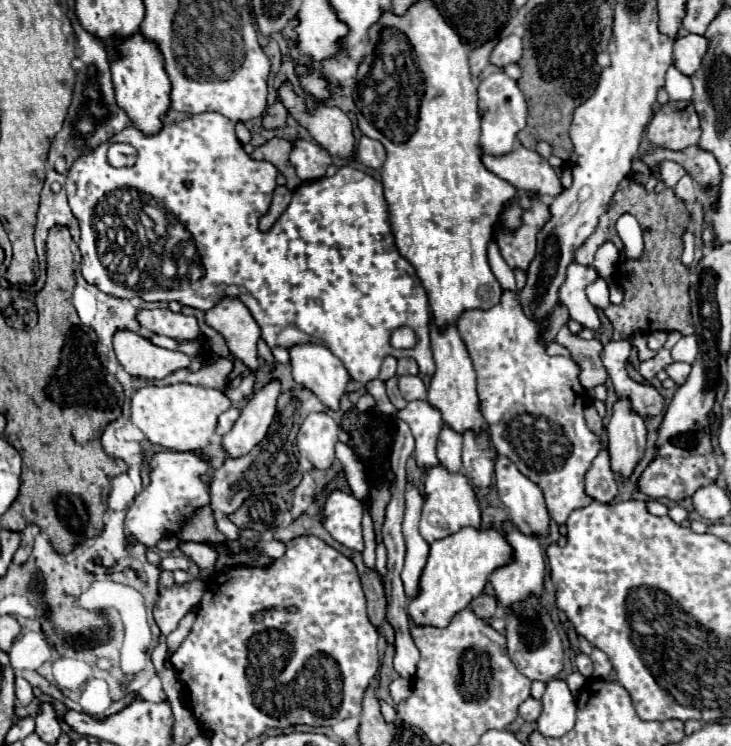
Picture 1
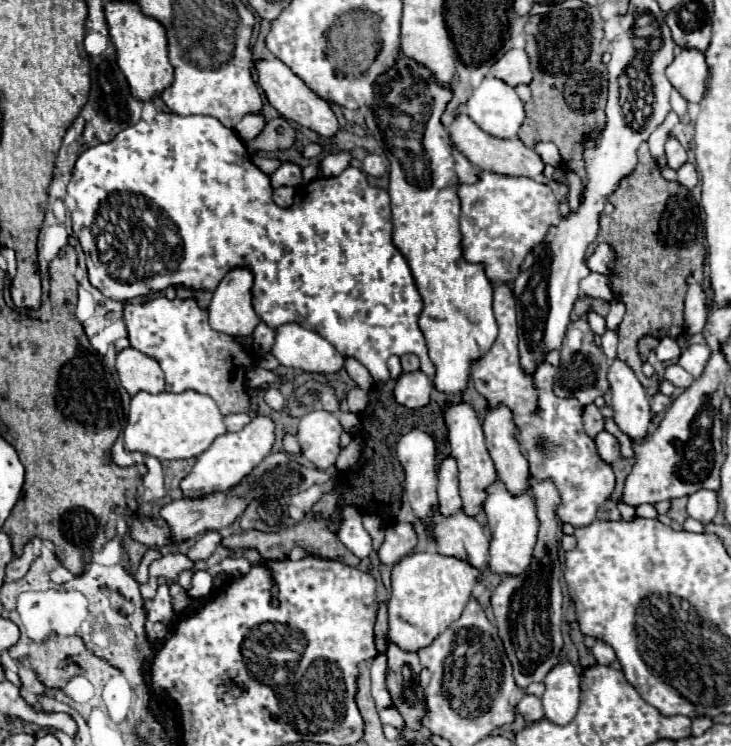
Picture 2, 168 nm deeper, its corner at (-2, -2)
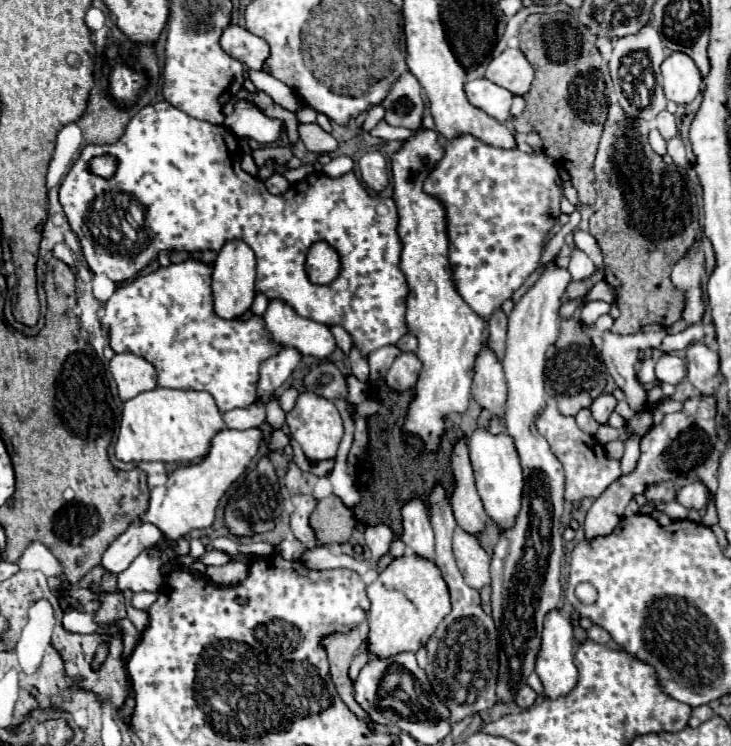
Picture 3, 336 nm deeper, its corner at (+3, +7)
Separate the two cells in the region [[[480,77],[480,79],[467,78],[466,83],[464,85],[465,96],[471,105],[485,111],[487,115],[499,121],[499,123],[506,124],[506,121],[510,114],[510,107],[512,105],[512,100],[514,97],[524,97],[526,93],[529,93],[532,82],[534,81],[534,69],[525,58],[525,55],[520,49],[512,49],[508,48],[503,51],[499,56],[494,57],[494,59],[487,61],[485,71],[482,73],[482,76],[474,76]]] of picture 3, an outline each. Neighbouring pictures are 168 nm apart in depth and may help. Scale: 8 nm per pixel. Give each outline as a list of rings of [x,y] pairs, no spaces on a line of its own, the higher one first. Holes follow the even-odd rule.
[[[508,48],[487,61],[482,76],[507,89],[512,96],[524,97],[534,81],[534,69],[520,49]]]
[[[483,76],[474,77],[480,79],[471,81],[471,78],[467,78],[464,85],[465,96],[469,103],[485,111],[499,123],[506,124],[514,96],[504,87],[499,87]]]

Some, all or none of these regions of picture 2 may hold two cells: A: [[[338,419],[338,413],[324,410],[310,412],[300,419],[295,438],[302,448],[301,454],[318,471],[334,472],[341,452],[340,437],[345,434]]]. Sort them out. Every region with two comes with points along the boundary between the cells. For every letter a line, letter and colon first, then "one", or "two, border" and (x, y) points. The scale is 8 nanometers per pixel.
A: one

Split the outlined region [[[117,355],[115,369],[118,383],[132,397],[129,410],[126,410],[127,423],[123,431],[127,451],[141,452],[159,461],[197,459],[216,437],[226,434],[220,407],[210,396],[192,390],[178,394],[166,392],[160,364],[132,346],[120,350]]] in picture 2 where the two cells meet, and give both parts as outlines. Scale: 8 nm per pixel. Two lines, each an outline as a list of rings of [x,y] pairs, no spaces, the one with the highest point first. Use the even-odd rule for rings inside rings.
[[[129,346],[117,352],[115,369],[118,383],[133,397],[141,391],[158,394],[165,391],[165,377],[154,358]]]
[[[192,390],[187,392],[162,391],[158,394],[141,391],[131,398],[129,410],[126,410],[127,423],[123,431],[123,442],[127,451],[163,460],[197,459],[208,450],[216,437],[226,434],[220,407],[207,394]]]

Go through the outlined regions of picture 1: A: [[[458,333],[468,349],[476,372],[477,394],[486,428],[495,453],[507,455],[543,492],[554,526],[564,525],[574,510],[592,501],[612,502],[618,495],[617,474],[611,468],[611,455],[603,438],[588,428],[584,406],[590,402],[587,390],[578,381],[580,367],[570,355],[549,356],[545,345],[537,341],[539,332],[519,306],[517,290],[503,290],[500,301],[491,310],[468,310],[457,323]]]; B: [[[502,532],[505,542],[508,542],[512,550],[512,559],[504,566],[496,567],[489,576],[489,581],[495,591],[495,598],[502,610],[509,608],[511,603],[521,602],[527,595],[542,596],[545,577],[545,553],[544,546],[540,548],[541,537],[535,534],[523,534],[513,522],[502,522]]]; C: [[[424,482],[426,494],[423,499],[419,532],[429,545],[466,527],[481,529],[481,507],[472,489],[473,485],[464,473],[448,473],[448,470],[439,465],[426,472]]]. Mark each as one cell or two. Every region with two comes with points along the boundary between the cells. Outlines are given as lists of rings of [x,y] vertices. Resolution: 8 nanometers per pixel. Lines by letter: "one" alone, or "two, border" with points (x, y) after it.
A: two, border (605, 445), (591, 461), (584, 479), (584, 490), (593, 500)
B: one
C: one

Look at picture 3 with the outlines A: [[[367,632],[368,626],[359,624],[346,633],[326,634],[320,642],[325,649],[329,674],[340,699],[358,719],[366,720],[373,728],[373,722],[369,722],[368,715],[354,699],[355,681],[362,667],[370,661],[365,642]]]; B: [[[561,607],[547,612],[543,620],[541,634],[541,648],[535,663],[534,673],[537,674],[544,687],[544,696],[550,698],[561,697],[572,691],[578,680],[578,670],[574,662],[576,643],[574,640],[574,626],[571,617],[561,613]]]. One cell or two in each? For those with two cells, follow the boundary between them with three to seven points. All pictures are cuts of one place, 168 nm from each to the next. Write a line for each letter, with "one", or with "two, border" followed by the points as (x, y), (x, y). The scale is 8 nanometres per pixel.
A: two, border (364, 640), (352, 656), (347, 672), (348, 677), (354, 683)
B: one

